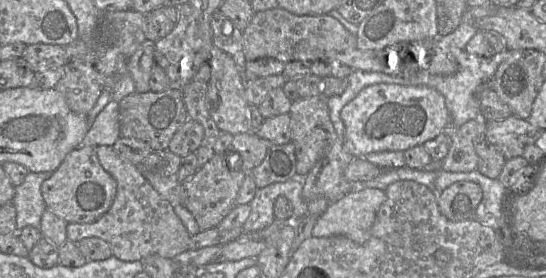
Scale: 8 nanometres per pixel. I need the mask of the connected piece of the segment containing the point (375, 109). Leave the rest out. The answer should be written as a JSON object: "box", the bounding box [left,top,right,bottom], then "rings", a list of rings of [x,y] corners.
{"box":[341,83,450,157],"rings":[[[378,83],[363,88],[341,110],[345,126],[344,147],[353,157],[364,157],[379,151],[405,151],[437,137],[450,123],[444,97],[435,89],[426,86],[403,86],[393,83]]]}

